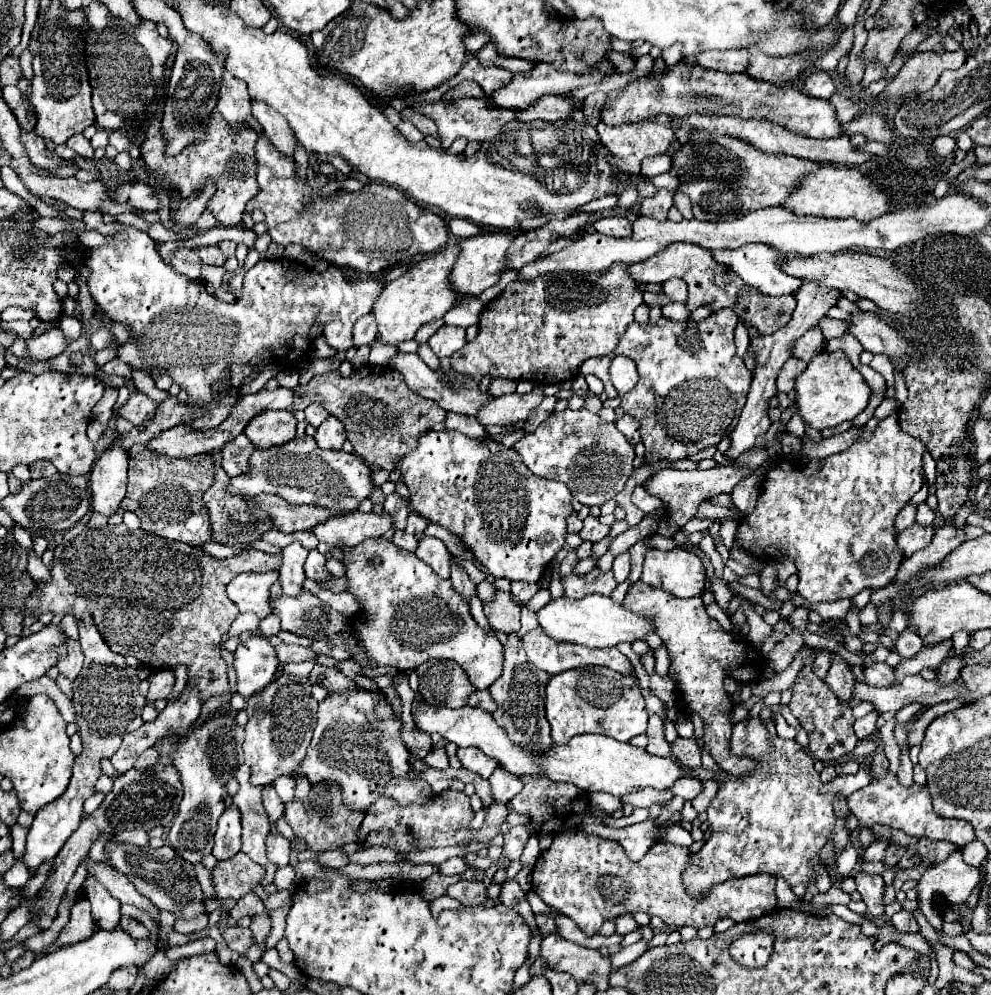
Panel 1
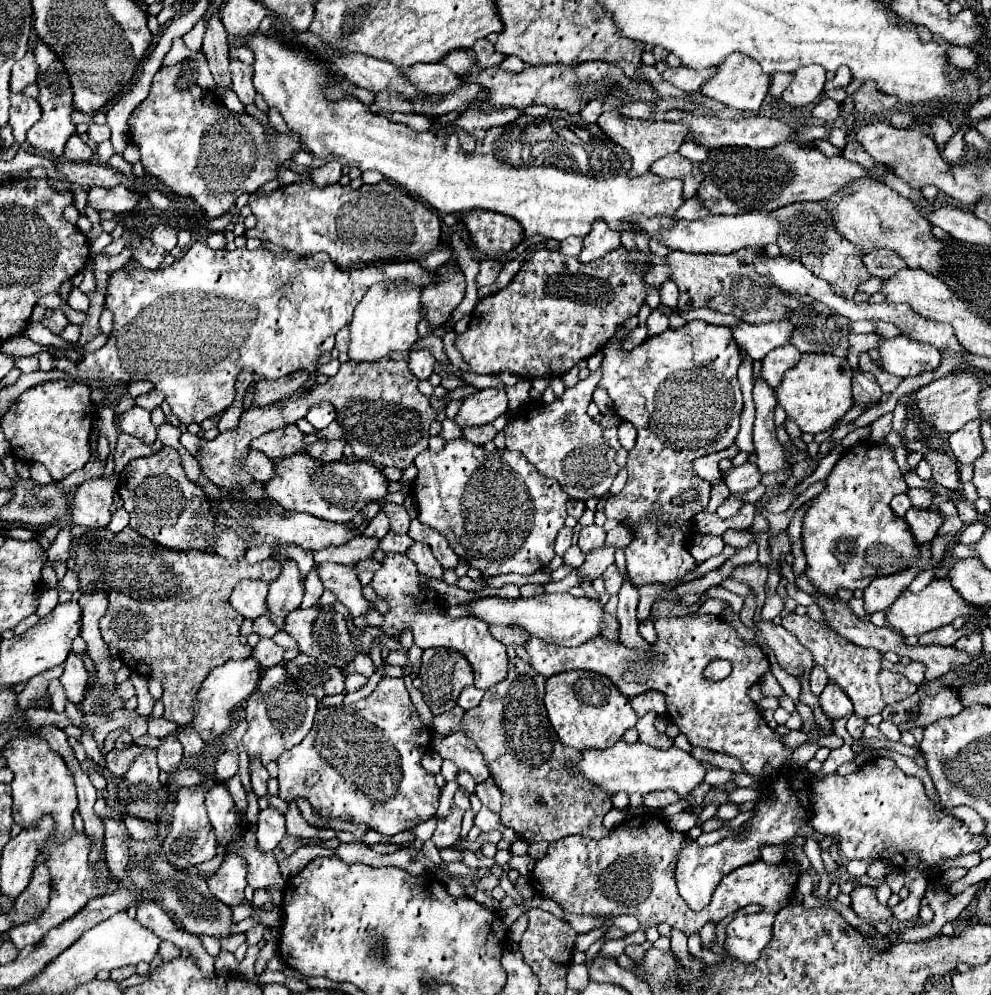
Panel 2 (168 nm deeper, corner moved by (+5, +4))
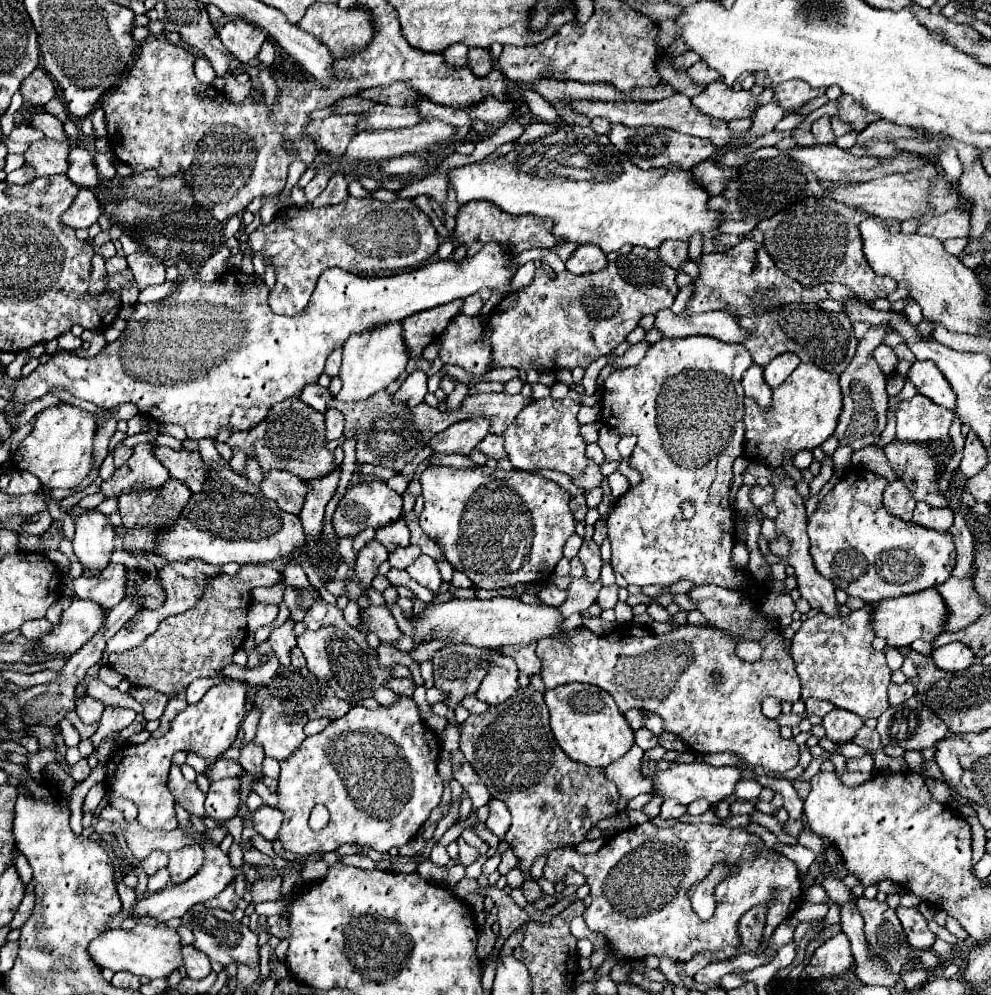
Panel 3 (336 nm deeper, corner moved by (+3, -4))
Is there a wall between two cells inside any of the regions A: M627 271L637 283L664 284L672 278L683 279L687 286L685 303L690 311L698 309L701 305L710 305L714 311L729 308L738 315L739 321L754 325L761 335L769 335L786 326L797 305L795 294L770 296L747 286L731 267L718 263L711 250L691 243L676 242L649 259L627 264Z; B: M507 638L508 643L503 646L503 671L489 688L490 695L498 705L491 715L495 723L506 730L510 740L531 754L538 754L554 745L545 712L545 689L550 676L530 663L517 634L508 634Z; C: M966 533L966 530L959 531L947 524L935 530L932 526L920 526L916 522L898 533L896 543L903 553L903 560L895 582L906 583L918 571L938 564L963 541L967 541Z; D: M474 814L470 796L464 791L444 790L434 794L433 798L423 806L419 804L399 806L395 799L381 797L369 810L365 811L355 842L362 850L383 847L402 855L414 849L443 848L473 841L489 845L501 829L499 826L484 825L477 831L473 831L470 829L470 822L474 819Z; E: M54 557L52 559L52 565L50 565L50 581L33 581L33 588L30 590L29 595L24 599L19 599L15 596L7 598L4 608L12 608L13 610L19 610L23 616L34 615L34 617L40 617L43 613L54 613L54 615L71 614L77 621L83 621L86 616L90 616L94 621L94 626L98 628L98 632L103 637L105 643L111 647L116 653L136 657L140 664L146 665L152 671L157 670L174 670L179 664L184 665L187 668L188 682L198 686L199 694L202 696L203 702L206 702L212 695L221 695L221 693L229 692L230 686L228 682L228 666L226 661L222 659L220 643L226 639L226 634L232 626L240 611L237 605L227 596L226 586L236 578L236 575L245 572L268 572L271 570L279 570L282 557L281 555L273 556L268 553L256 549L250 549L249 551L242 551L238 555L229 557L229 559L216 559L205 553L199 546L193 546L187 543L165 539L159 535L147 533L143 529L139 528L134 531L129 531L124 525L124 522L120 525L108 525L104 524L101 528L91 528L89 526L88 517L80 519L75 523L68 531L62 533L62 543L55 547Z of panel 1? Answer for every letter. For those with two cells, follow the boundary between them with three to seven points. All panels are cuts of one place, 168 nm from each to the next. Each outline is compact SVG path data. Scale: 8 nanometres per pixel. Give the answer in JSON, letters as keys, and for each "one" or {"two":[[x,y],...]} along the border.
{"A":"one","B":"one","C":{"two":[[935,530],[926,546],[903,558]]},"D":"one","E":"one"}

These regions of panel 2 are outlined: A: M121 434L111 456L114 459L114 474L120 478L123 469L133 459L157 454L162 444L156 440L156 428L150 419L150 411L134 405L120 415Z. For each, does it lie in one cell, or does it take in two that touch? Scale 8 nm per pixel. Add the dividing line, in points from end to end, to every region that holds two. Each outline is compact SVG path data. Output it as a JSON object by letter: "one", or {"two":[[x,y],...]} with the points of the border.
{"A":{"two":[[122,432],[132,434],[146,443],[156,440]]}}

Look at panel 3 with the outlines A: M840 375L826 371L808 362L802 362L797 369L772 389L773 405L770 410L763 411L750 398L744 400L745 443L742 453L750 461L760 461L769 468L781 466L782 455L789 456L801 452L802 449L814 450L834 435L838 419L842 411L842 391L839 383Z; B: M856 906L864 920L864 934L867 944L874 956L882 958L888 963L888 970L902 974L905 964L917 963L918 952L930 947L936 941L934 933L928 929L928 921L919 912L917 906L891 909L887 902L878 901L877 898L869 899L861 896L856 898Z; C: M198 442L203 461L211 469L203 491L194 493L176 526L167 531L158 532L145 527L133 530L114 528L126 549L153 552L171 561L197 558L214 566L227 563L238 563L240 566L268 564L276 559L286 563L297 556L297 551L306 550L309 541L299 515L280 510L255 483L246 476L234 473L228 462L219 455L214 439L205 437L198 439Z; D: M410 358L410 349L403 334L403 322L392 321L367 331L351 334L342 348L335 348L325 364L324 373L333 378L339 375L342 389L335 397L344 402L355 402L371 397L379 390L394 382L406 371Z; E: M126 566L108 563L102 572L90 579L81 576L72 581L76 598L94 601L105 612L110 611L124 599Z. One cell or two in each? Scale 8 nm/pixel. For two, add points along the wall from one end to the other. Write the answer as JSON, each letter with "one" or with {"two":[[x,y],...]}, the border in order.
{"A":"one","B":{"two":[[894,909],[906,941],[913,949],[918,951]]},"C":"one","D":{"two":[[342,348],[341,366],[338,374]]},"E":"one"}

